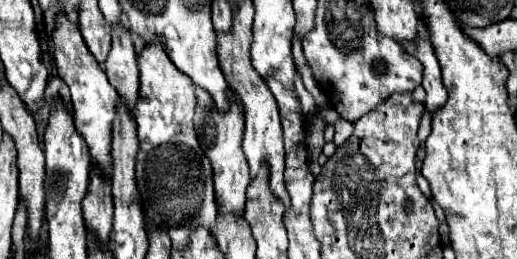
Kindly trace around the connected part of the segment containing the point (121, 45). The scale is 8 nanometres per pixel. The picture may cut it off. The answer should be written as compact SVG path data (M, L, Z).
M120 24L112 30L112 50L106 60L106 76L110 84L116 88L118 96L126 100L128 110L132 110L138 100L140 72L130 32Z

